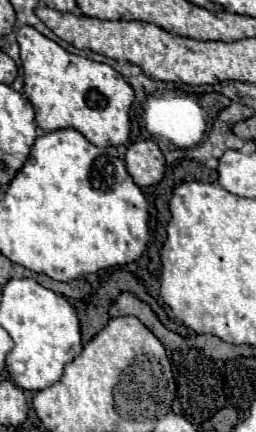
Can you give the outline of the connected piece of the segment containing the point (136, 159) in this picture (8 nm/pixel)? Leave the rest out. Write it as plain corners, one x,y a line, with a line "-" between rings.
139,140
125,152
125,168
137,186
153,186
163,178
165,158
153,140

